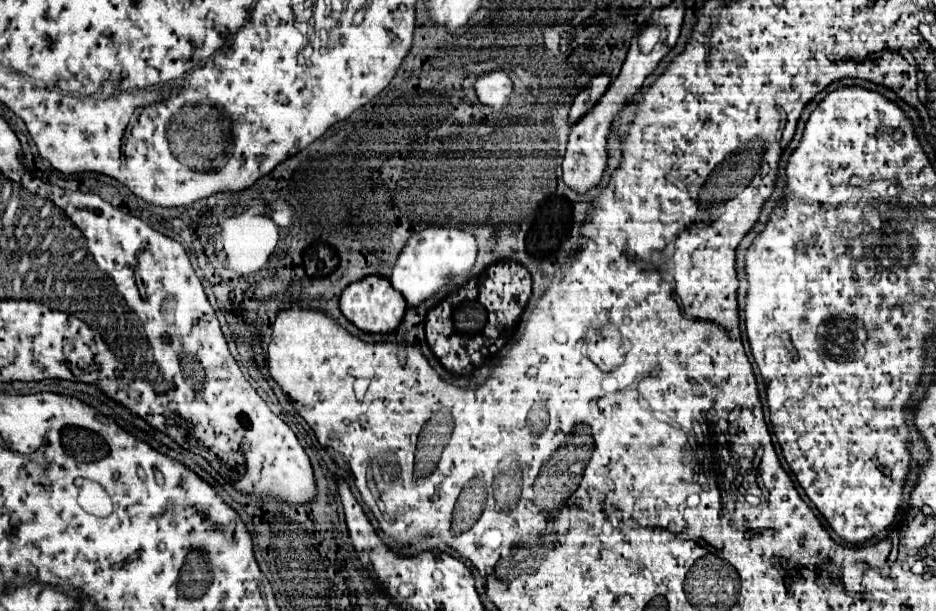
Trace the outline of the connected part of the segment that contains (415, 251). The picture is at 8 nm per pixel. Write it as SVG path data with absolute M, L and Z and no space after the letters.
M429 226L417 232L417 236L411 236L409 244L405 244L405 248L401 250L401 256L397 258L397 264L393 268L391 284L405 296L407 304L417 306L435 292L439 292L439 288L445 286L449 274L467 274L475 264L475 256L477 256L477 242L471 232L459 228Z

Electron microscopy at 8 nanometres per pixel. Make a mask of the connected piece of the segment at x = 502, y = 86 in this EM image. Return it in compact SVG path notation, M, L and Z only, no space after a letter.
M503 70L481 74L475 80L473 88L475 88L481 104L485 104L493 110L503 110L509 106L509 96L513 92L513 86L511 86L511 78Z

